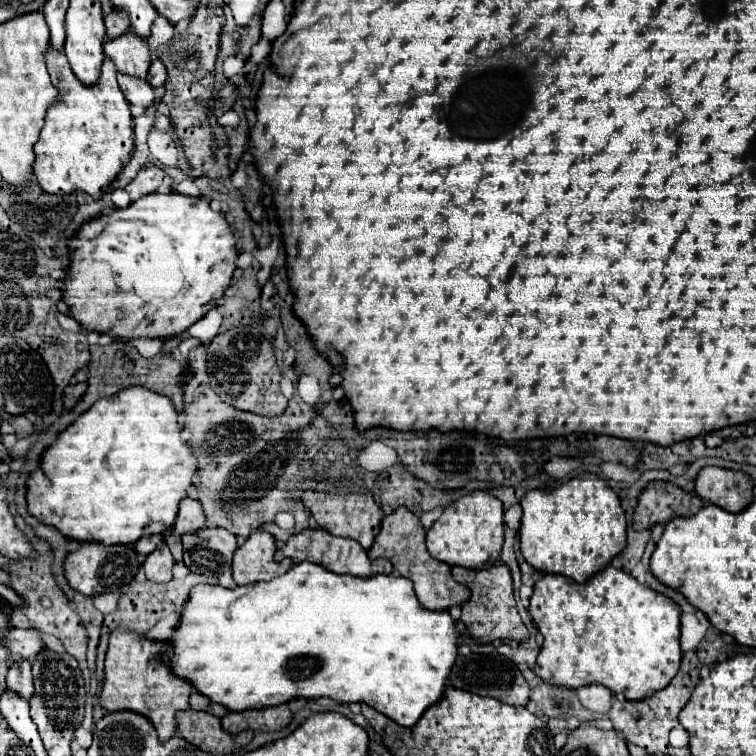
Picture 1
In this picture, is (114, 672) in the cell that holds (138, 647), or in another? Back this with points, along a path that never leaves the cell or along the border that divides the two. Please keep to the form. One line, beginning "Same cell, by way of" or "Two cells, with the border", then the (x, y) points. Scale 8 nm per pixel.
Same cell, by way of (131, 667)

